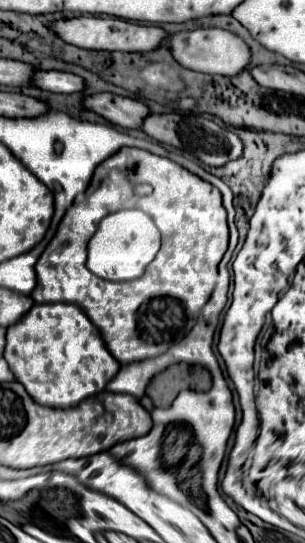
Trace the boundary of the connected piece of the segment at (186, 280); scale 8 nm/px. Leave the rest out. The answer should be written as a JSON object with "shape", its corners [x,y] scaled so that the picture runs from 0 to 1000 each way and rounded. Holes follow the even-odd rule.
{"shape":[[[403,271],[318,308],[285,352],[239,370],[220,392],[187,433],[115,488],[121,529],[102,551],[115,558],[246,558],[266,565],[325,602],[351,643],[390,669],[515,657],[593,628],[692,547],[711,488],[751,451],[744,392],[725,378],[718,348],[561,293],[475,274]],[[443,337],[489,337],[502,355],[449,359]],[[390,385],[469,385],[502,400],[534,433],[534,451],[508,481],[436,517],[344,517],[279,492],[285,448],[318,411]]]}

